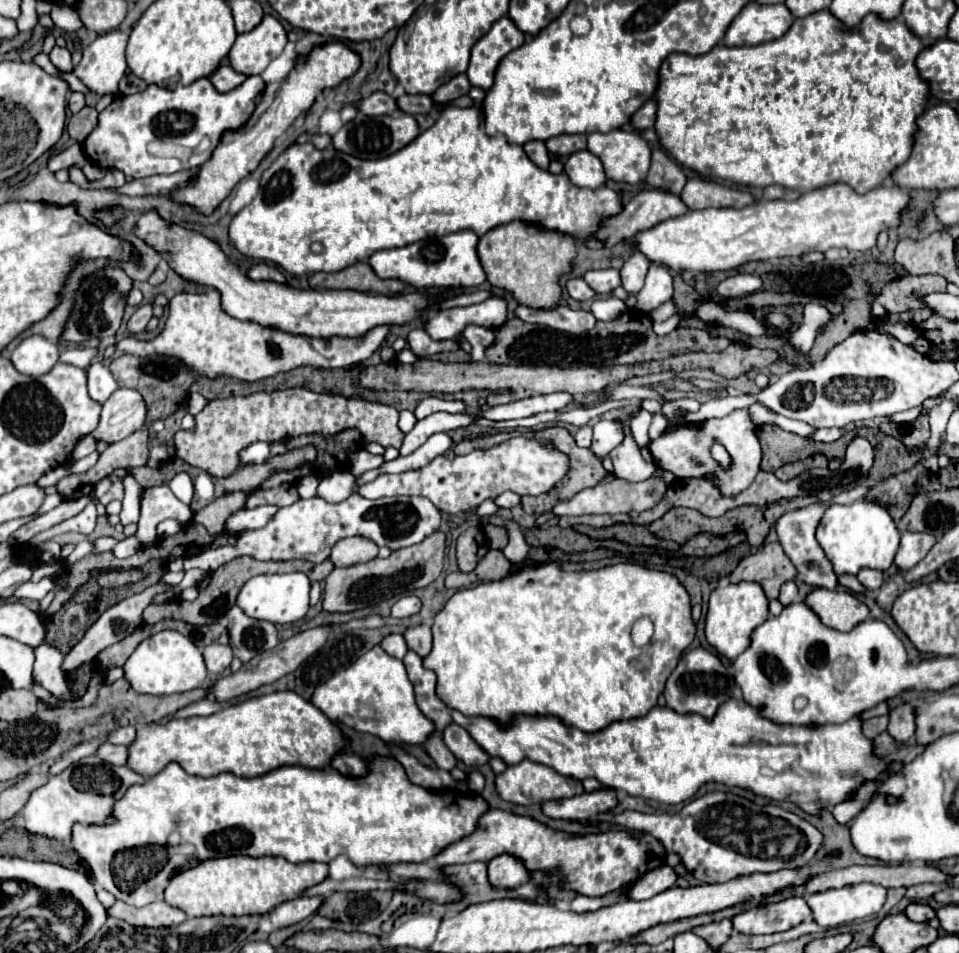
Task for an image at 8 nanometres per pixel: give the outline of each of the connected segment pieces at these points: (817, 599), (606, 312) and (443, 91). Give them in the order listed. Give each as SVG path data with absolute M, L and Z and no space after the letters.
M814 588L806 594L804 604L814 610L814 614L822 620L822 624L848 632L858 622L868 618L868 608L860 600L856 600L846 590L826 590Z
M604 296L604 298L596 298L592 302L592 308L594 316L602 322L608 322L608 320L614 320L618 318L624 310L626 310L626 302L620 300L620 298L614 298L614 296Z
M458 74L458 76L454 76L454 80L450 80L448 84L444 84L442 88L438 88L432 96L434 96L436 102L444 104L444 102L450 102L450 100L454 100L458 96L468 94L468 90L470 90L468 76L466 74Z

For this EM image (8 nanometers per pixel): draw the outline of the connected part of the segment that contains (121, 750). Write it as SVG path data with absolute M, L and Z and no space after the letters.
M102 744L98 750L96 750L96 756L100 760L106 760L110 764L126 764L126 758L128 758L128 748L126 746L114 746L114 744Z

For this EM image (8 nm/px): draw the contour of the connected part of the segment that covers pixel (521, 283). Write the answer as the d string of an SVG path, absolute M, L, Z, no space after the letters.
M510 222L484 234L478 242L478 256L488 282L512 294L512 298L528 308L556 308L562 300L560 276L572 270L578 256L576 242L568 234L542 232L524 222Z

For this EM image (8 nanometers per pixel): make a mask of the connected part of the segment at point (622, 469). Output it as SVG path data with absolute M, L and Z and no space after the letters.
M628 414L624 420L620 420L624 440L618 448L614 448L610 452L610 458L614 464L614 476L626 478L628 482L642 482L642 480L648 480L652 476L652 472L656 470L656 464L644 462L644 458L640 456L640 446L636 444L636 440L630 432L632 416L634 414Z

